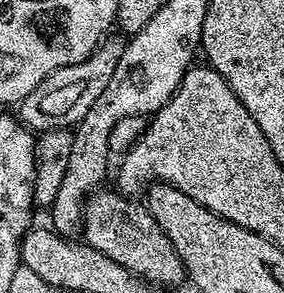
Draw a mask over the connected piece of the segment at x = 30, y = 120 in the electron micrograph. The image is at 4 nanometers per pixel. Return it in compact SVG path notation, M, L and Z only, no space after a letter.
M110 35L104 38L97 45L95 52L82 63L70 64L51 72L35 91L19 102L20 120L37 134L42 134L47 129L75 127L110 82L124 47L125 42L121 36Z

